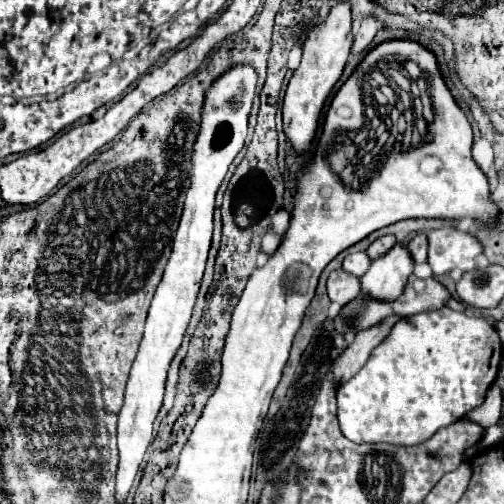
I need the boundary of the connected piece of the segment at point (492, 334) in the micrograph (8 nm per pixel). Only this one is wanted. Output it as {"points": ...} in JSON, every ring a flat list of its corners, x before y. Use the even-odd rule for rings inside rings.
{"points":[[441,308,437,312,421,312,419,316,407,316,407,318,401,318,389,332,387,340,383,340,383,344,379,344,367,364,349,380,345,382,339,390,337,390,337,418,339,418,339,424,341,424,341,432,355,444,379,444,379,442,385,442,385,444,401,444,401,446,417,446,417,444,423,444,425,440,429,440,439,428,445,428,453,422,457,422,461,416,465,416,467,412,471,412,473,408,479,408,483,402,485,402,485,392,487,388,495,382,497,378,497,372,499,372,499,364,501,364,501,358,503,358,503,344,499,340,499,334,495,330,495,326,491,326,485,318,481,316,475,316,475,314,461,314,461,312,455,312,451,308]]}

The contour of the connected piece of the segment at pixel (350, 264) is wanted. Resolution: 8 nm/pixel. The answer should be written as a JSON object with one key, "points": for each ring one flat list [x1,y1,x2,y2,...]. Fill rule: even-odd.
{"points":[[357,252,357,254,345,256,345,260,343,260,343,270,349,272,349,274,353,274,353,276,363,276,363,274,367,272,369,264,371,264,369,256,367,256,365,252]]}

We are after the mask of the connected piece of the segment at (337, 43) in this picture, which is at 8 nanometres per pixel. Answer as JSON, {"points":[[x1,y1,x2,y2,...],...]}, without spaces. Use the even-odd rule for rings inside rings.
{"points":[[349,4,333,6,325,24,315,26,309,32,305,40,301,64,289,80,285,100,283,100,283,132,289,138,295,154,303,156,309,152,313,138,317,134,323,106,345,70,351,44,353,44,353,34,351,34,351,6]]}

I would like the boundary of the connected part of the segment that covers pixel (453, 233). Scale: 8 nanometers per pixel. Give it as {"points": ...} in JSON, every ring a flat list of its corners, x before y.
{"points":[[441,228,427,232,429,256,427,264,435,276,449,274,459,268,463,272,475,270,475,256,481,254,481,244,467,232,457,232,455,228]]}

